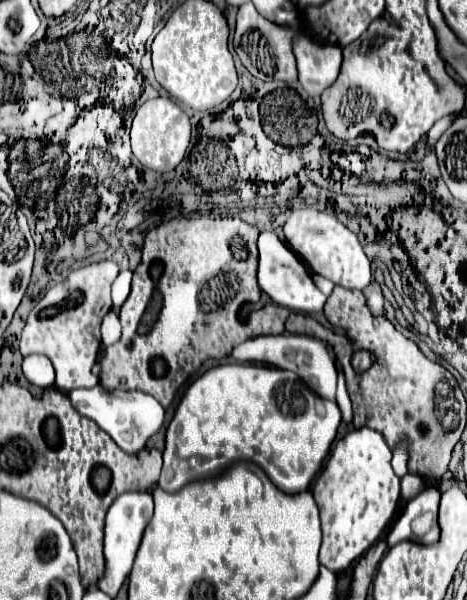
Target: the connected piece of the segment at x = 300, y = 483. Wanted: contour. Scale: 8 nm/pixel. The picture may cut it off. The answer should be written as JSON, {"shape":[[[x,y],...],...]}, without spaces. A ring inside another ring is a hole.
{"shape":[[[218,365],[208,369],[204,375],[200,375],[180,399],[176,413],[166,429],[166,449],[164,449],[164,467],[158,485],[168,491],[180,491],[184,485],[200,479],[210,479],[226,471],[236,459],[248,459],[258,463],[270,481],[286,493],[302,493],[310,487],[314,475],[320,471],[326,455],[330,453],[330,445],[336,437],[338,425],[340,425],[340,409],[336,401],[328,401],[318,397],[312,389],[300,391],[296,401],[290,401],[290,417],[282,415],[274,403],[276,389],[284,383],[284,395],[290,395],[294,387],[288,385],[304,385],[294,373],[274,369],[274,367],[260,367],[260,365]]]}

